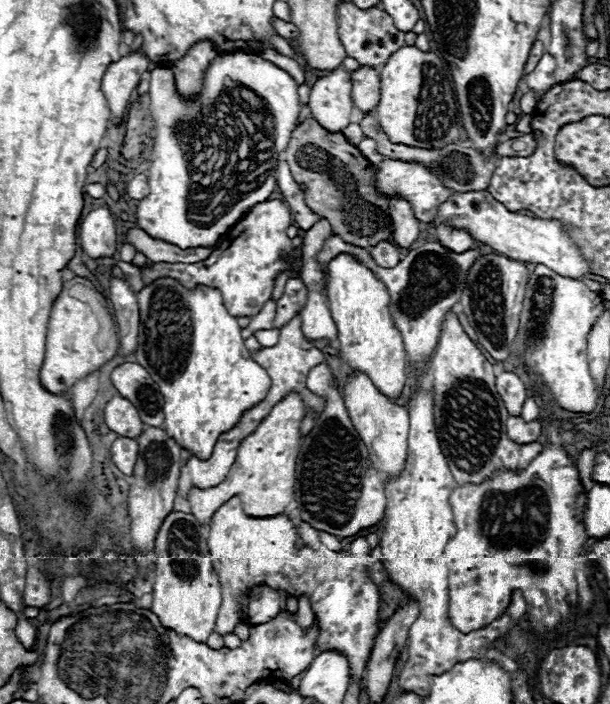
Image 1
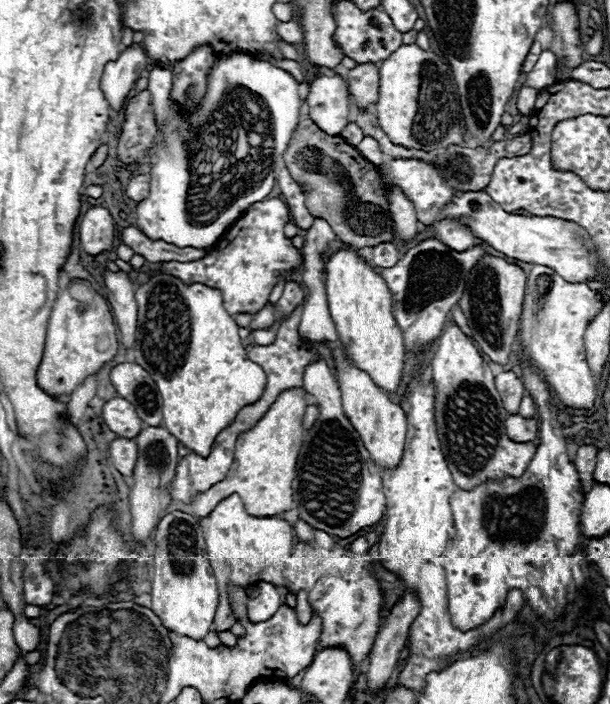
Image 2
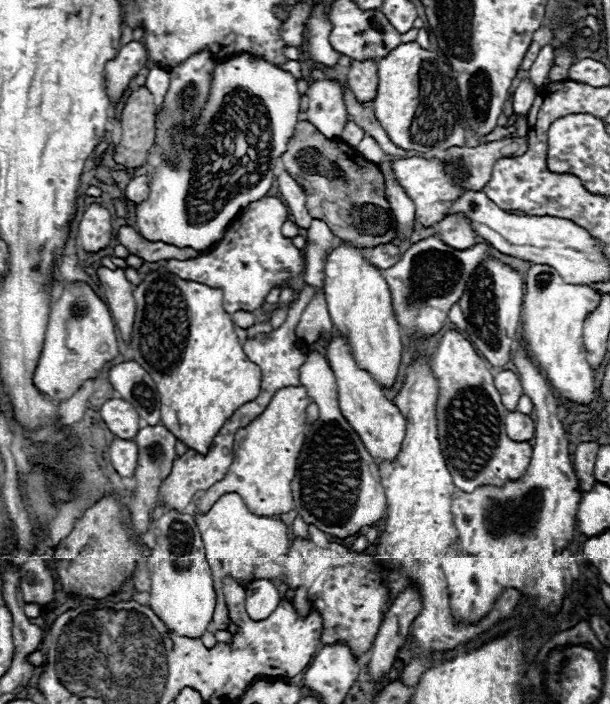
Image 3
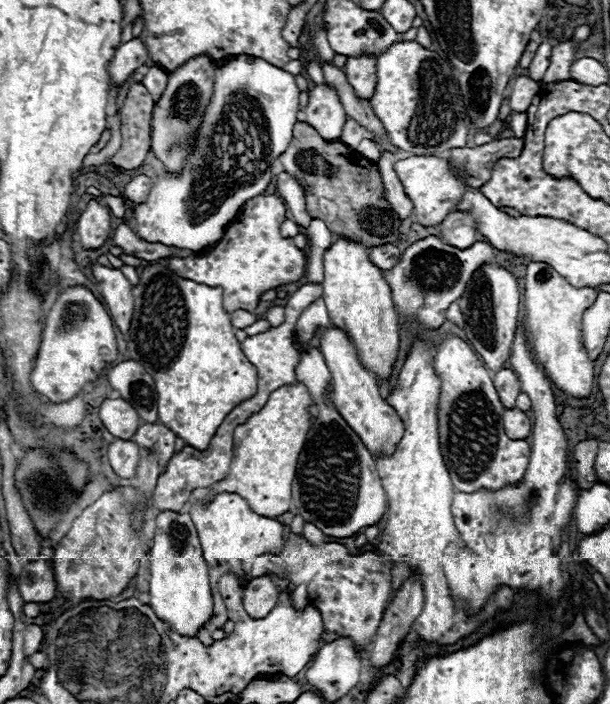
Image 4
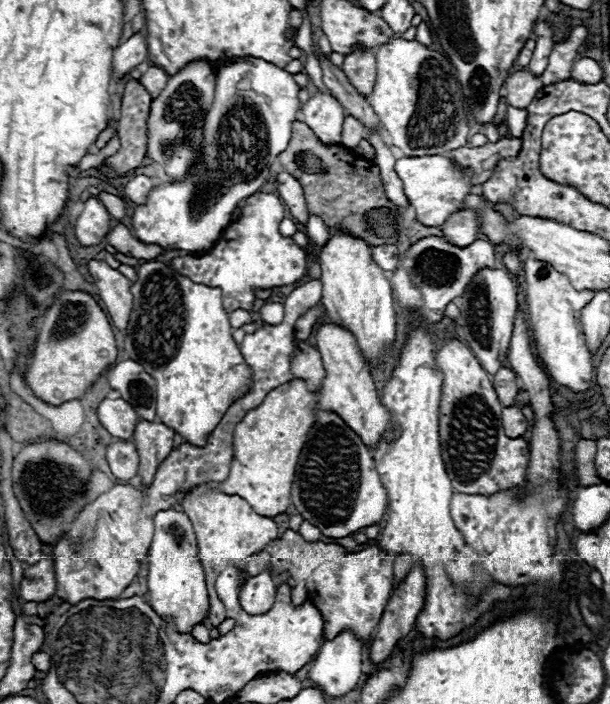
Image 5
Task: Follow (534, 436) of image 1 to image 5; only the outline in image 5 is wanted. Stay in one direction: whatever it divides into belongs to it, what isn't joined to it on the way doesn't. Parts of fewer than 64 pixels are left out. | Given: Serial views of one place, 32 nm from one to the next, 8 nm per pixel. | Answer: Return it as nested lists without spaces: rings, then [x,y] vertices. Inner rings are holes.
[[[514,404],[514,406],[502,408],[502,426],[510,438],[516,438],[516,436],[522,436],[526,432],[528,422],[526,422],[524,414],[520,412],[520,408]]]

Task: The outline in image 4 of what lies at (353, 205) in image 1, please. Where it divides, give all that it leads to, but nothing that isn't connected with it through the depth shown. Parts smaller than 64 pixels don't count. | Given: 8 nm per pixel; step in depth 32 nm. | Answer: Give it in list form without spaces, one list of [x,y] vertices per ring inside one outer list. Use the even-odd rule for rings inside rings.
[[[296,122],[294,136],[286,152],[280,154],[280,162],[284,170],[304,188],[310,216],[324,220],[334,234],[358,240],[368,248],[394,244],[398,240],[400,220],[392,212],[392,204],[384,198],[378,166],[362,154],[342,142],[324,142],[312,126],[306,122]]]

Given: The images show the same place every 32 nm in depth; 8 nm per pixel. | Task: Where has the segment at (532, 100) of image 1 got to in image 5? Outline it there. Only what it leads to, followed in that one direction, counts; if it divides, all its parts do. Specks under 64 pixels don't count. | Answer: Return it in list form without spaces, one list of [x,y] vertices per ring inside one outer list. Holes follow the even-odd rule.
[[[510,70],[508,72],[508,80],[506,80],[506,100],[516,106],[516,108],[526,108],[534,96],[536,96],[536,90],[540,90],[542,82],[538,76],[534,76],[532,72],[528,70]]]

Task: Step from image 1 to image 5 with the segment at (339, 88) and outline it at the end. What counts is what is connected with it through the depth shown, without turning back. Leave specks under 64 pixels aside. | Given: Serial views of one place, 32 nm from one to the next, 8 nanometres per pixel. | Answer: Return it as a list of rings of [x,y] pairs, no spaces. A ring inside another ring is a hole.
[[[316,92],[300,110],[300,120],[314,132],[314,136],[328,146],[342,142],[344,112],[340,102],[330,94]]]

